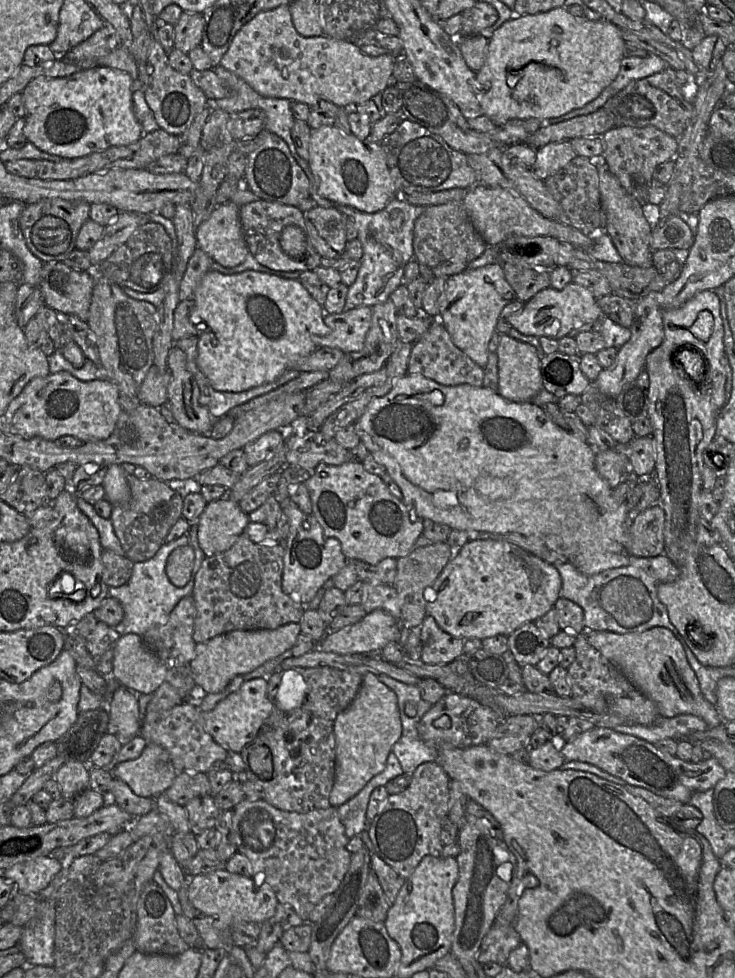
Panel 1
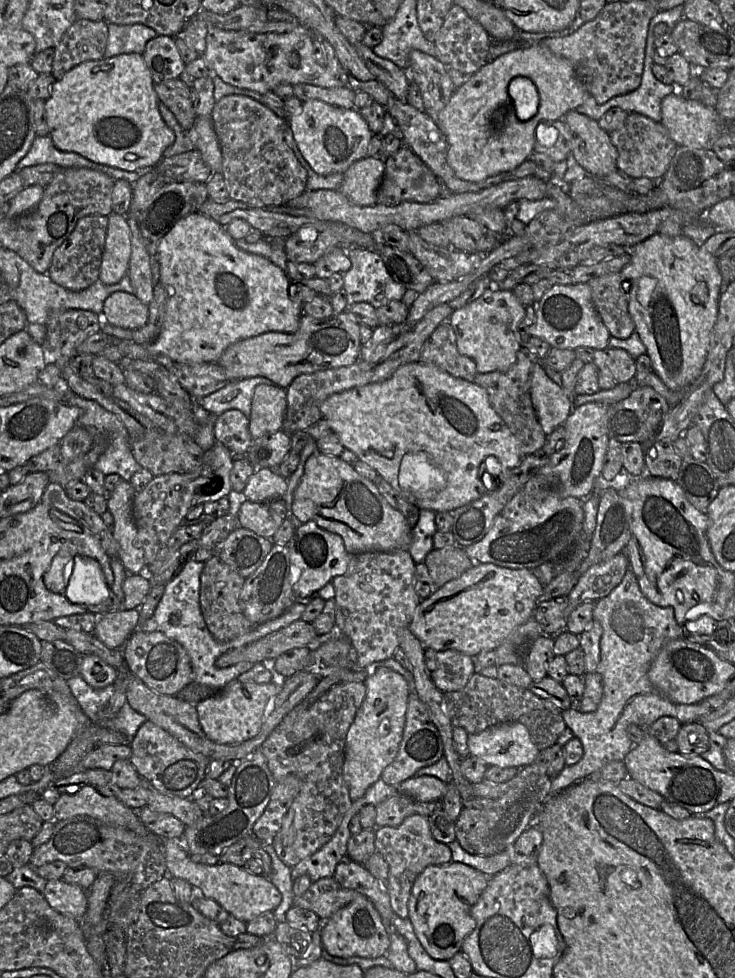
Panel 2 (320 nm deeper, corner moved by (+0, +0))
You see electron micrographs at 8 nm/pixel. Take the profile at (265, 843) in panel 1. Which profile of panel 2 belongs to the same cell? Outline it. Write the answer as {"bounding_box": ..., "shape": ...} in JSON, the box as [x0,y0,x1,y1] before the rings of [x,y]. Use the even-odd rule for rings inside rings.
{"bounding_box":[333,859,394,927],"shape":[[[344,859],[337,864],[333,878],[343,888],[356,890],[366,896],[380,914],[384,927],[385,922],[393,924],[394,911],[387,885],[382,885],[362,864]]]}

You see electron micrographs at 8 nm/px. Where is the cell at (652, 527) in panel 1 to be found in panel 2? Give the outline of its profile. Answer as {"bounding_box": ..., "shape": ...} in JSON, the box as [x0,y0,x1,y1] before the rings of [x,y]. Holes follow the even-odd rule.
{"bounding_box":[564,551,630,621],"shape":[[[625,551],[618,553],[609,560],[591,566],[580,576],[577,584],[568,595],[568,606],[564,612],[566,621],[571,612],[581,604],[586,602],[596,602],[607,596],[622,581],[628,570],[630,570],[630,567]]]}

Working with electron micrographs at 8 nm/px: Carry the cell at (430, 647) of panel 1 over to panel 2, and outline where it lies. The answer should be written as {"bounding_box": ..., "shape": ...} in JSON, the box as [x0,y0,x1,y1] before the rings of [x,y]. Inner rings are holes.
{"bounding_box":[425,648,475,693],"shape":[[[425,648],[425,664],[433,683],[442,693],[463,689],[475,673],[473,657],[456,650]]]}

